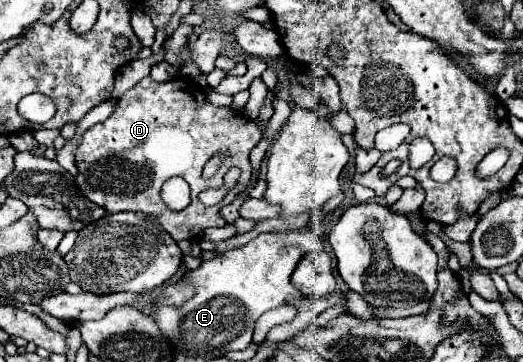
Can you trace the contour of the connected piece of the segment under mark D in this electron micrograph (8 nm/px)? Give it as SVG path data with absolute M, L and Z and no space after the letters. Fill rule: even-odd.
M144 77L138 85L122 95L116 111L106 121L86 131L76 149L76 185L92 203L110 213L136 211L154 215L174 241L192 241L208 227L226 225L226 221L220 217L220 209L232 203L250 183L248 155L260 139L262 129L254 121L232 111L230 107L216 107L208 103L204 91L196 87L194 81L186 83L176 79L156 83L150 77ZM214 153L226 153L226 167L218 169L210 181L202 177L202 169L208 159L214 157ZM230 167L238 167L242 171L238 185L218 205L204 207L198 201L198 193L220 187L222 177ZM176 175L188 181L192 189L192 203L180 213L172 213L160 199L160 183Z

